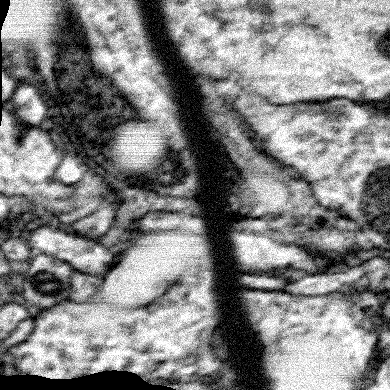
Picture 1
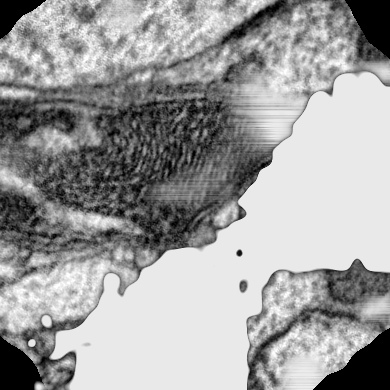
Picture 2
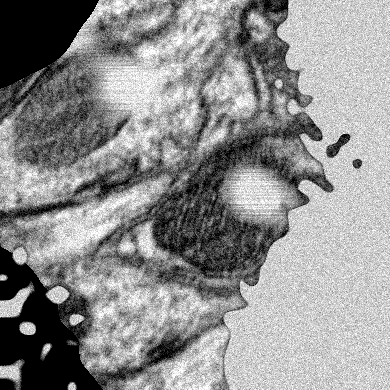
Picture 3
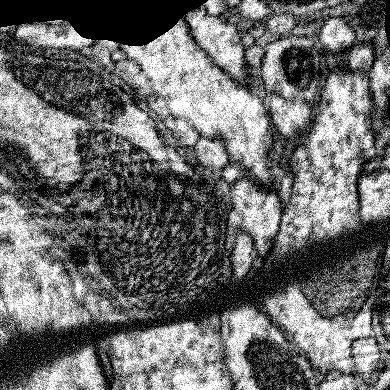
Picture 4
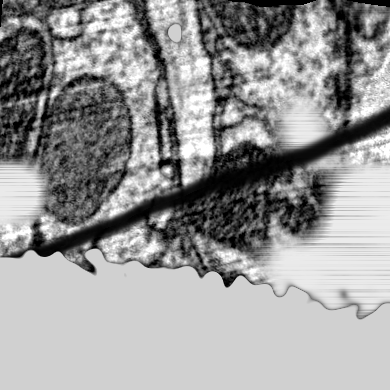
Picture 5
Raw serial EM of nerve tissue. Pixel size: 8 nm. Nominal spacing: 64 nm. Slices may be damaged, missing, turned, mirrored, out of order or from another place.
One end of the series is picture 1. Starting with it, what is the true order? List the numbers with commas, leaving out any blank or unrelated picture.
1, 5, 3, 4, 2

